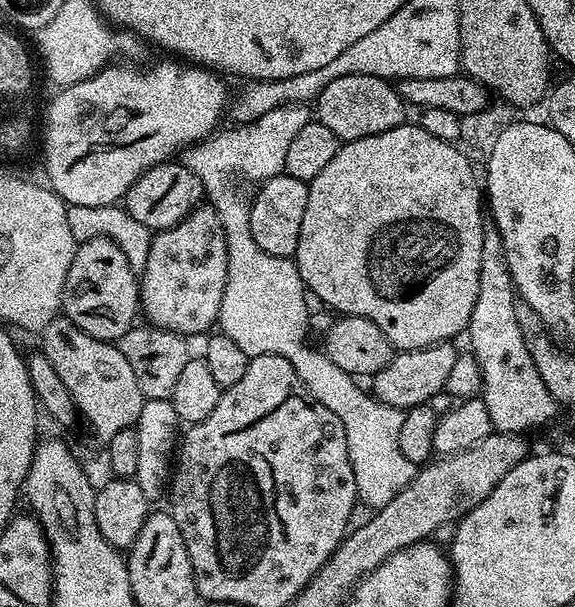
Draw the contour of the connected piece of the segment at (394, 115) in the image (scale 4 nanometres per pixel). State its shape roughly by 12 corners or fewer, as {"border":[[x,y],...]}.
{"border":[[348,75],[315,101],[339,141],[406,122],[390,80]]}

